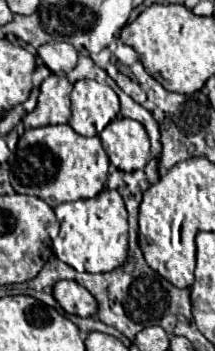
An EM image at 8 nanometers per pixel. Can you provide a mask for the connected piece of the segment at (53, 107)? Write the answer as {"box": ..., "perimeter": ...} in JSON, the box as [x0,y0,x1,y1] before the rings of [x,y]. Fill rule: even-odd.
{"box":[22,75,72,129],"perimeter":[[[50,75],[40,85],[38,105],[32,113],[28,113],[22,121],[26,129],[68,123],[71,118],[72,83],[64,75]]]}

